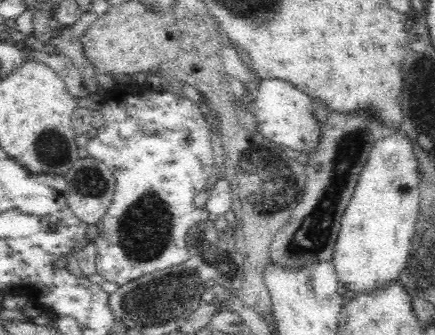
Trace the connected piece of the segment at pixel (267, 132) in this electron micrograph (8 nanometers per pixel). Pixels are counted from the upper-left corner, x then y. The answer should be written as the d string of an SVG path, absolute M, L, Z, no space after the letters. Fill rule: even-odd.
M266 78L261 81L255 90L255 99L252 103L252 112L256 118L256 129L270 141L279 144L285 149L311 152L318 147L323 124L314 118L311 97L302 90L296 89L288 81Z

